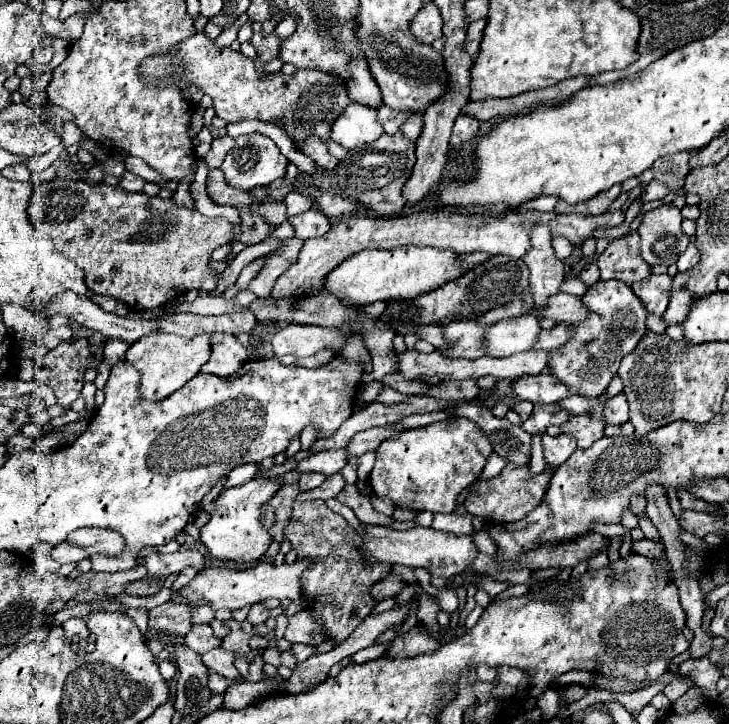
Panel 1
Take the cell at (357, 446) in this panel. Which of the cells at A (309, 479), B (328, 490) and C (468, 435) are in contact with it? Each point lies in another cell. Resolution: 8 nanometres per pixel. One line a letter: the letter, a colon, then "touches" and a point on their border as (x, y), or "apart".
A: apart
B: apart
C: touches (388, 438)

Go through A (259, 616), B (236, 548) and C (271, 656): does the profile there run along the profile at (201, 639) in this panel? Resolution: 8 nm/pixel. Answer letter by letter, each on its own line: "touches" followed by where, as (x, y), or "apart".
A: apart
B: apart
C: apart

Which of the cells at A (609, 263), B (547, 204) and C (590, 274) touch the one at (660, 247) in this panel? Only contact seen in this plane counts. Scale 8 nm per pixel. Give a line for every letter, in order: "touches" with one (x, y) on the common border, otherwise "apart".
A: touches (640, 250)
B: apart
C: apart

